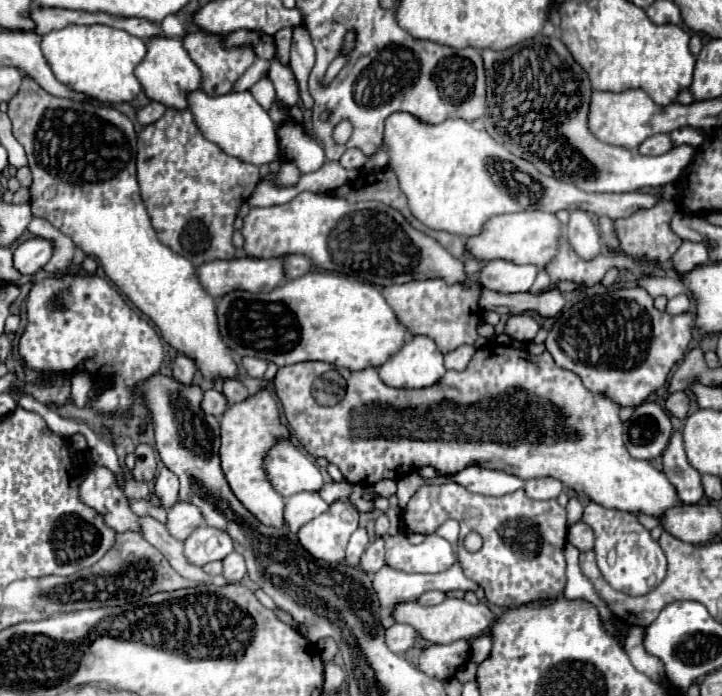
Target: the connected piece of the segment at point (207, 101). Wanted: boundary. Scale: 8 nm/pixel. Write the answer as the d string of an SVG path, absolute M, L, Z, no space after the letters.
M195 90L189 94L189 110L193 112L195 122L199 130L205 134L205 138L215 142L229 156L235 156L255 166L281 160L281 148L275 124L269 118L267 110L251 96L251 92L209 96L203 90Z

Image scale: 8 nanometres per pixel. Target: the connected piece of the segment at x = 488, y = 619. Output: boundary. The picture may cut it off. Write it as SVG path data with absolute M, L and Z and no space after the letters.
M447 598L445 602L441 602L437 606L421 606L419 602L401 602L393 608L393 618L395 618L395 622L411 624L417 630L417 634L431 644L451 644L461 638L471 640L473 636L483 634L495 620L495 614L481 602L469 604L465 600Z

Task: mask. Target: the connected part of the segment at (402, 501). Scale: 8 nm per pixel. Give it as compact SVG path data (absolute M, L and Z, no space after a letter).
M411 472L411 474L407 474L405 478L401 478L397 482L397 498L399 498L399 508L402 512L405 512L405 506L407 506L409 498L415 494L415 490L421 484L423 484L423 478L417 472Z

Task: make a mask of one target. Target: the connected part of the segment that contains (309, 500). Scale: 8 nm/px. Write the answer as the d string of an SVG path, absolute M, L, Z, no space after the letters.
M299 492L285 500L285 526L291 532L297 532L303 524L323 514L329 508L317 492Z

